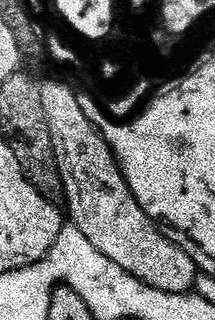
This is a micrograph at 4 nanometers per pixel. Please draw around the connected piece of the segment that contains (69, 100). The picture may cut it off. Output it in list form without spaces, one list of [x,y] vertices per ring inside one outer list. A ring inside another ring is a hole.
[[[40,84],[42,106],[46,106],[50,138],[54,142],[54,154],[64,187],[63,203],[68,204],[66,212],[71,223],[76,224],[78,230],[86,234],[86,238],[90,238],[90,246],[94,246],[94,250],[106,254],[110,262],[118,262],[118,266],[122,266],[126,274],[138,278],[146,286],[162,290],[166,294],[191,293],[195,289],[198,275],[195,262],[190,258],[190,254],[183,252],[170,237],[161,232],[160,227],[146,214],[146,210],[142,210],[142,206],[138,206],[124,177],[122,165],[116,160],[106,138],[94,126],[94,122],[86,118],[82,107],[78,106],[76,91],[72,84]]]

